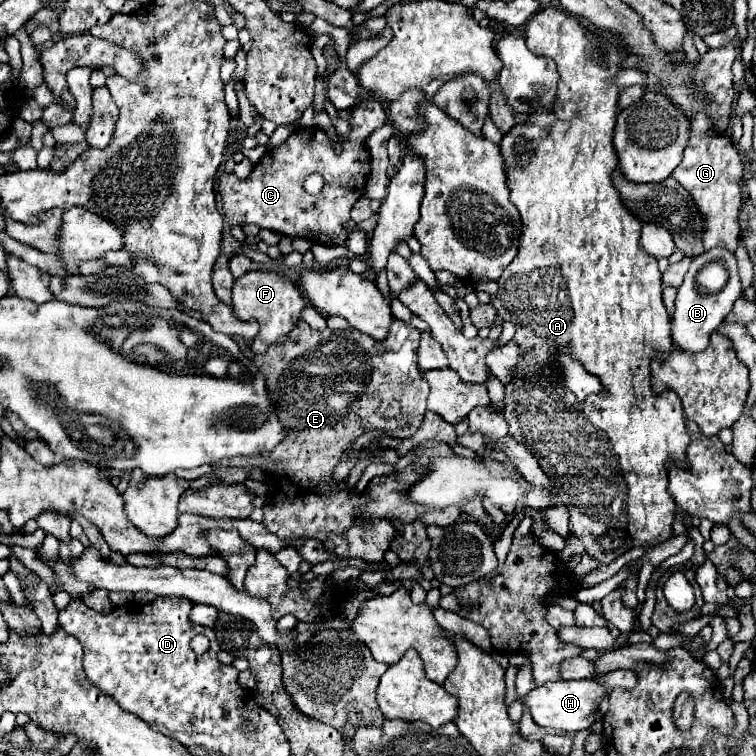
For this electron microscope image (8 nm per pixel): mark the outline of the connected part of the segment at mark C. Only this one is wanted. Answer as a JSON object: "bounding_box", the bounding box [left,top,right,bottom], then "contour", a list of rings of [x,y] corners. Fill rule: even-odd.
{"bounding_box":[220,99,388,245],"contour":[[[364,99],[352,109],[352,129],[348,139],[342,139],[344,151],[338,155],[334,153],[326,131],[318,127],[294,131],[286,143],[266,151],[266,155],[254,165],[248,179],[240,181],[236,175],[228,173],[220,177],[224,215],[232,225],[256,223],[258,227],[276,231],[280,235],[302,237],[324,245],[344,245],[348,235],[344,223],[350,219],[352,205],[364,195],[370,173],[370,153],[364,141],[374,129],[382,127],[386,119],[388,117],[378,99]],[[312,173],[320,173],[324,177],[324,187],[318,195],[310,195],[302,185]]]}

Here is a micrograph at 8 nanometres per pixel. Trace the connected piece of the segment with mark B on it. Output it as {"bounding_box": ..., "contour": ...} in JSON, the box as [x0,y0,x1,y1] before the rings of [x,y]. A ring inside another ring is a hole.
{"bounding_box":[672,249,742,351],"contour":[[[710,249],[710,251],[704,251],[702,255],[694,257],[692,259],[692,265],[684,277],[684,283],[682,287],[678,289],[678,297],[676,297],[676,313],[674,313],[674,329],[672,329],[672,341],[684,349],[684,351],[704,351],[708,347],[708,337],[710,333],[726,319],[726,315],[730,313],[734,301],[742,295],[742,283],[740,283],[740,275],[738,275],[738,261],[736,261],[736,255],[728,249]],[[710,261],[724,261],[728,273],[730,273],[730,279],[728,283],[718,291],[718,293],[702,293],[698,289],[698,283],[696,283],[696,273]]]}

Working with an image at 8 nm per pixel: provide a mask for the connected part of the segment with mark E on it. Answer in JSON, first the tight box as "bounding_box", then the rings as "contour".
{"bounding_box":[252,319,428,541],"contour":[[[392,319],[392,329],[384,341],[376,341],[360,331],[312,331],[304,321],[292,329],[282,345],[274,345],[262,355],[252,355],[258,369],[264,373],[268,381],[268,397],[276,409],[278,419],[288,429],[288,441],[280,443],[266,457],[280,461],[276,467],[276,477],[284,479],[282,485],[290,487],[290,483],[304,485],[314,489],[318,495],[326,495],[334,501],[324,503],[282,503],[282,505],[266,505],[264,507],[264,525],[270,533],[274,533],[282,541],[294,539],[318,539],[324,541],[326,533],[346,533],[354,521],[354,513],[366,505],[364,497],[350,497],[344,489],[344,483],[332,481],[332,471],[340,463],[340,455],[350,447],[350,443],[366,431],[382,429],[390,431],[394,437],[412,437],[422,425],[428,397],[428,383],[418,373],[416,349],[418,349],[420,331],[410,323],[400,319]]]}

